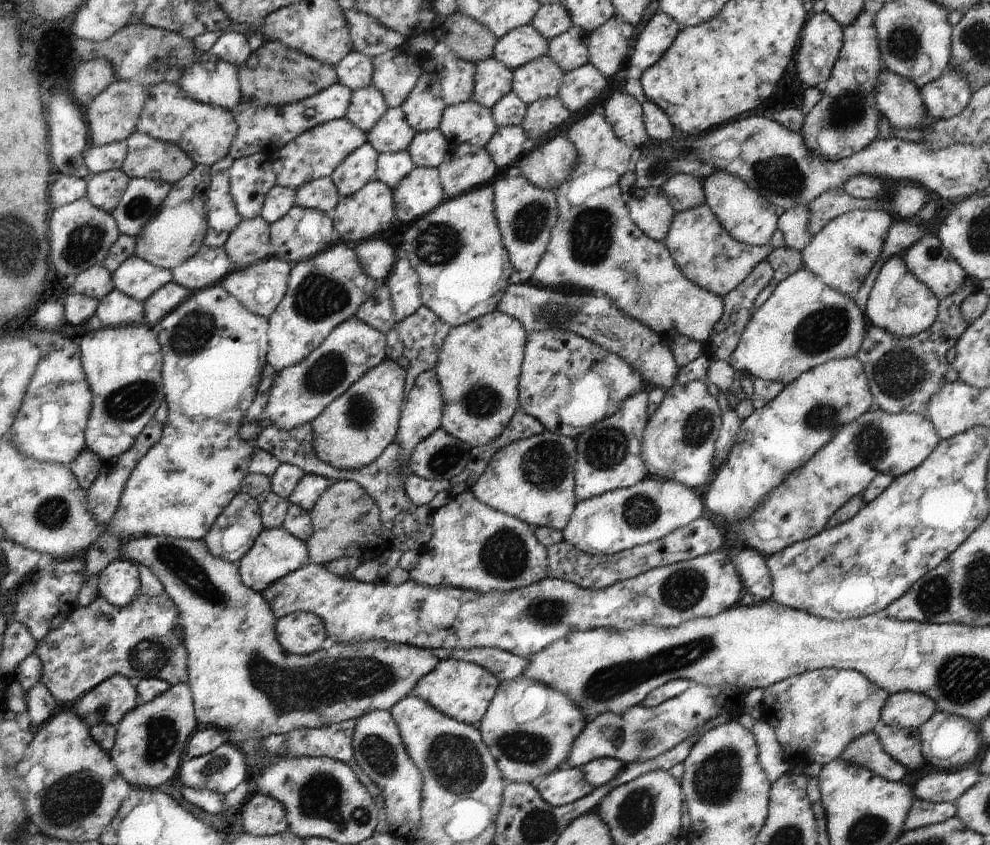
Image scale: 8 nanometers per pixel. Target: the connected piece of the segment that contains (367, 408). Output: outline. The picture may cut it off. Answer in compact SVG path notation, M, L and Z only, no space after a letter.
M384 359L352 384L342 396L333 400L311 422L316 456L324 464L338 470L358 470L372 464L395 440L405 396L406 375L407 369L396 364L395 360Z

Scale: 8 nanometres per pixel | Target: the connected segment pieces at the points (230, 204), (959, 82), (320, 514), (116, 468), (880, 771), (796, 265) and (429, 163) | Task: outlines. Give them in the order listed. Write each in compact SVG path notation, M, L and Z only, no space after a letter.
M229 154L210 167L210 186L206 190L206 222L208 230L203 244L223 247L230 233L242 222L230 190L228 170L235 159Z
M960 70L946 71L938 80L919 89L928 120L944 120L960 114L973 94L964 72Z
M352 480L330 483L316 506L309 512L313 533L306 543L309 562L324 566L339 558L376 559L388 547L382 538L380 512L375 500Z
M152 417L152 420L150 420L144 427L144 430L136 437L134 446L130 450L127 450L120 456L110 458L110 460L103 462L102 470L100 470L98 478L94 480L94 484L88 488L86 498L88 500L88 512L94 514L94 518L96 518L98 524L106 525L112 520L112 516L114 516L118 508L122 491L134 467L146 456L146 452L162 438L162 434L163 423L158 422L155 417Z
M874 731L866 732L852 740L846 750L840 754L840 759L861 766L874 774L884 778L885 781L898 782L904 780L908 774L906 766L896 762L880 744Z
M780 243L776 244L773 251L766 257L766 261L771 266L772 277L768 288L764 290L764 294L768 294L770 288L774 288L774 286L780 284L790 274L806 268L806 264L802 260L801 252L792 250L792 248L783 246Z
M438 129L415 133L407 151L416 167L438 168L442 162L448 160L451 145Z

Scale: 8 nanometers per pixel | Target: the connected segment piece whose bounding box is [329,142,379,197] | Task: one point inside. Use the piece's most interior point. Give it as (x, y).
(357, 169)

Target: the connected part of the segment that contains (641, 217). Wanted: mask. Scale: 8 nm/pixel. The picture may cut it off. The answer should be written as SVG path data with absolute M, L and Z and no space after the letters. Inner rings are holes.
M632 186L622 194L622 200L628 207L632 222L646 236L661 243L666 239L676 212L661 188Z

